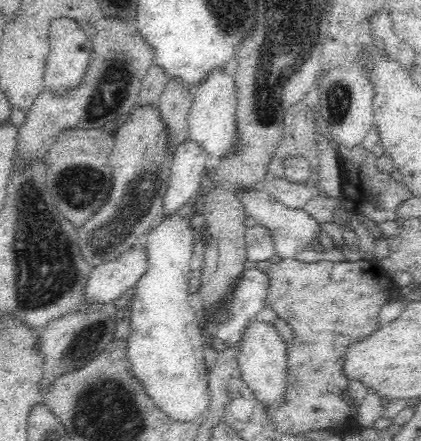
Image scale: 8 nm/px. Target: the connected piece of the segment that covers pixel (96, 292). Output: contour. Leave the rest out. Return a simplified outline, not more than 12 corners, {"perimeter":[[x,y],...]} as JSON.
{"perimeter":[[144,248],[93,267],[84,287],[86,313],[119,302],[148,269]]}

